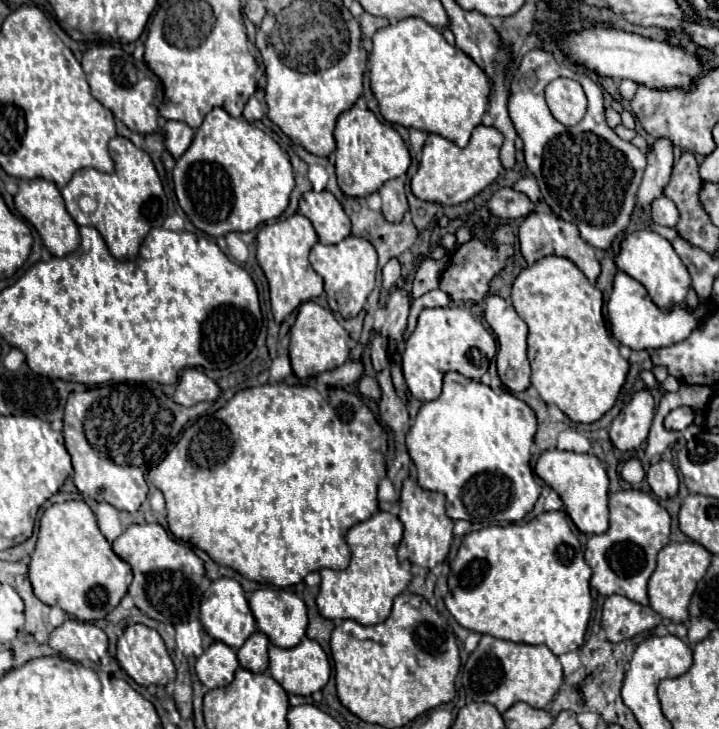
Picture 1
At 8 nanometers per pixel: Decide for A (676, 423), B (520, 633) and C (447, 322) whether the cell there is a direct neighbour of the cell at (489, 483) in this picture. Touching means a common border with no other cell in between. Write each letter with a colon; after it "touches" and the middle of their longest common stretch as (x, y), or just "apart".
A: apart
B: touches (501, 524)
C: touches (442, 382)

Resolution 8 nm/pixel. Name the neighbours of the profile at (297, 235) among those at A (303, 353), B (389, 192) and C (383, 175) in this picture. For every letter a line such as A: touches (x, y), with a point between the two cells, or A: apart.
A: touches (304, 302)
B: apart
C: apart

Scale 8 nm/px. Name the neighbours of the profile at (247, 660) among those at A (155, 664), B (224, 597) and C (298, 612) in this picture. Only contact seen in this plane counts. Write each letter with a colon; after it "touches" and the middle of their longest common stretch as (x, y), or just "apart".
A: apart
B: touches (247, 639)
C: touches (265, 634)

